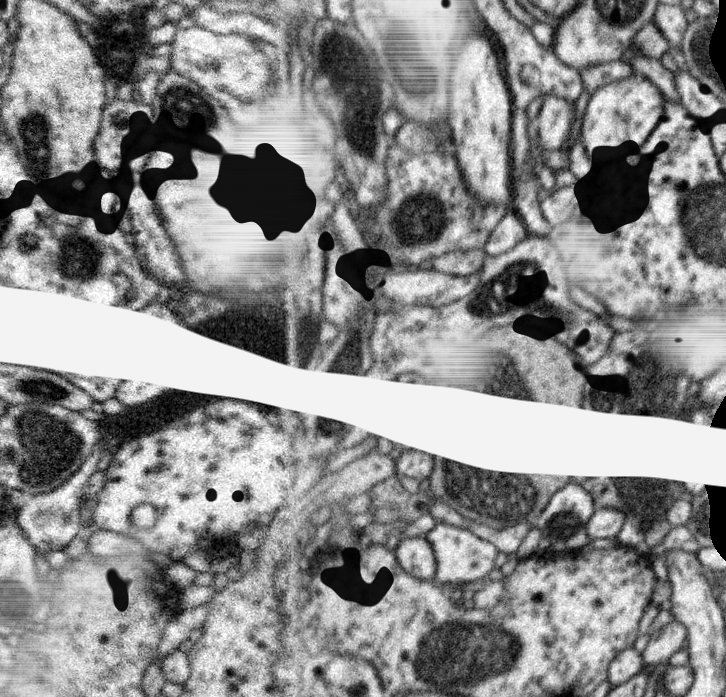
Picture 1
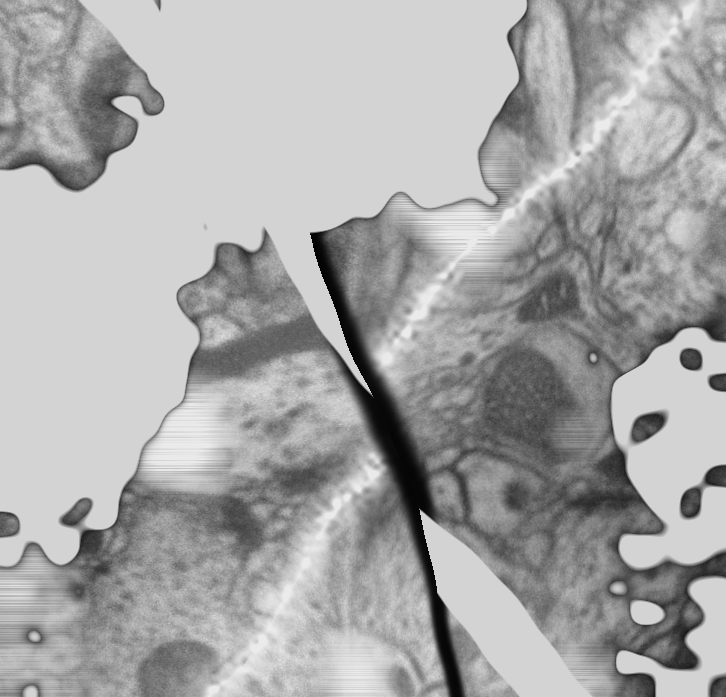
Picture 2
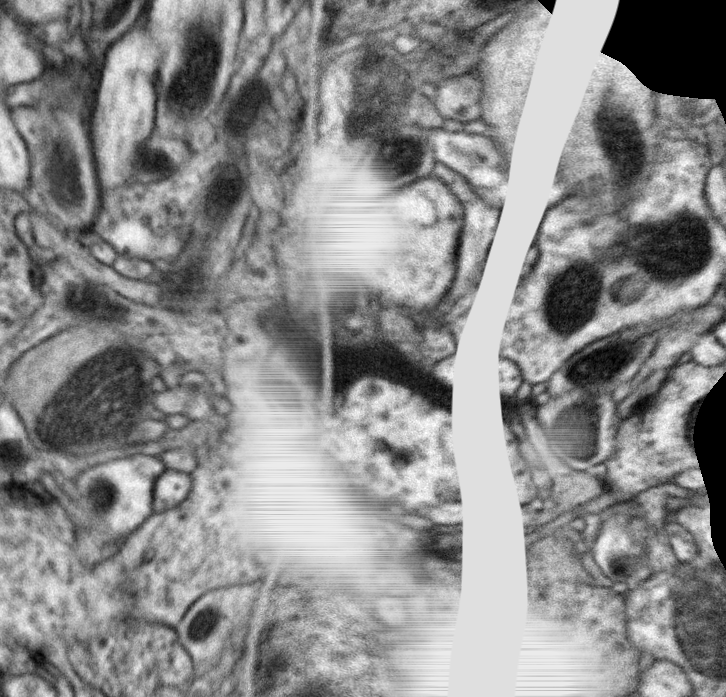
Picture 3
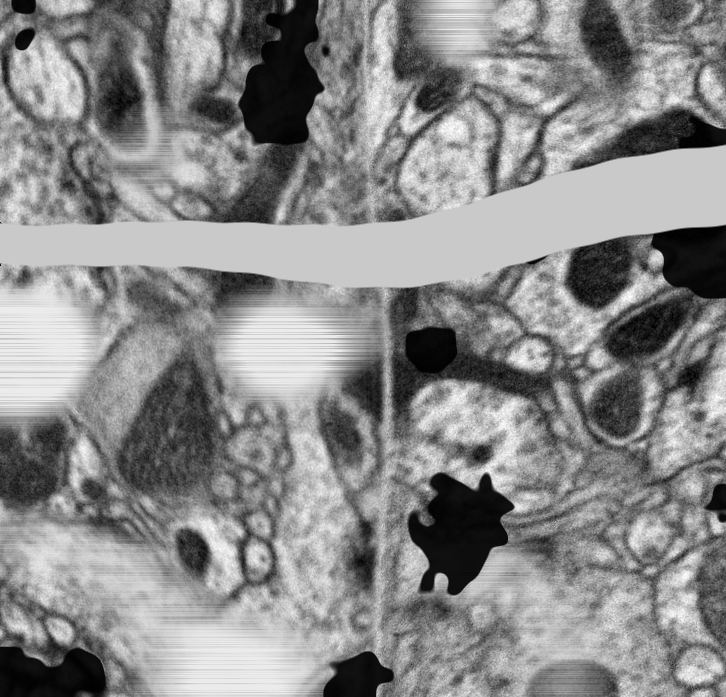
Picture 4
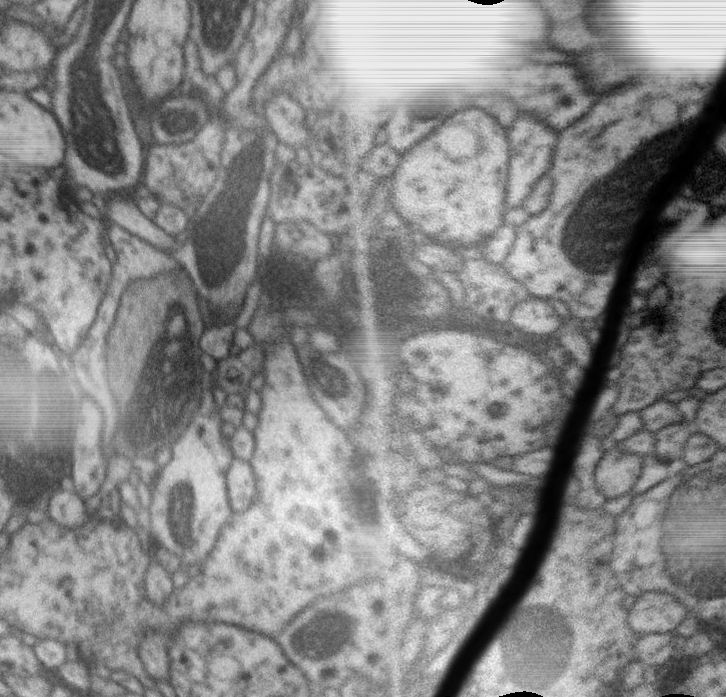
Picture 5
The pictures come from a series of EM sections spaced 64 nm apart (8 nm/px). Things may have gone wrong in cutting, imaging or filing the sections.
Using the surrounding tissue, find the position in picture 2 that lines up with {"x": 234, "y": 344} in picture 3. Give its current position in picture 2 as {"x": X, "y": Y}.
{"x": 419, "y": 341}

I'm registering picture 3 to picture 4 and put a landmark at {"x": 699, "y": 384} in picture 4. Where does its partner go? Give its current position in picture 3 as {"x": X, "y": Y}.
{"x": 648, "y": 416}

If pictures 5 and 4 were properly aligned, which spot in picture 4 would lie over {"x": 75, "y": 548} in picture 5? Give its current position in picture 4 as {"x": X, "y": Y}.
{"x": 76, "y": 542}

